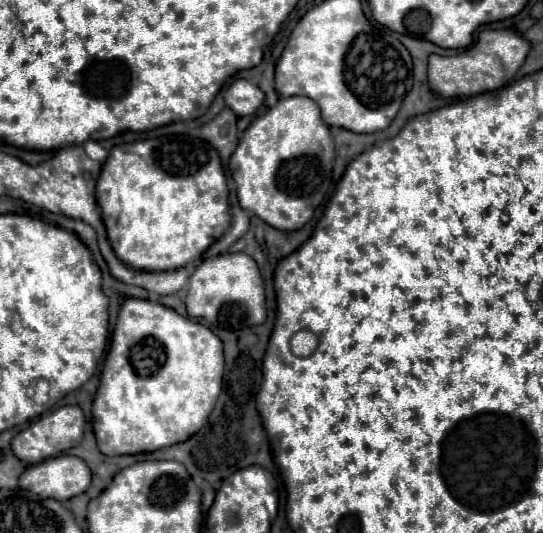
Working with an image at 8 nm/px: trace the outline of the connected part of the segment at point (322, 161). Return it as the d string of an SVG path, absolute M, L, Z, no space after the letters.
M307 96L281 98L275 108L251 122L251 126L243 132L243 138L239 140L235 152L231 154L229 170L233 180L237 182L237 198L241 208L253 212L277 230L301 230L311 220L315 208L323 202L329 190L333 158L333 136L329 132L329 126L321 120L319 106L315 106L315 102Z

